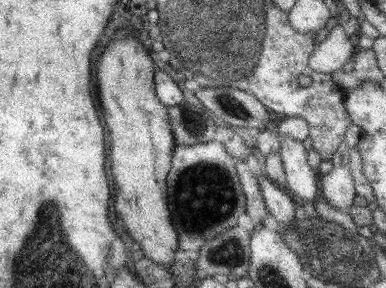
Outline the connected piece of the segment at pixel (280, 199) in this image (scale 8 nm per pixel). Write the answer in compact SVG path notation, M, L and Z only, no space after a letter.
M264 175L257 177L259 190L266 205L268 215L276 219L278 226L290 226L294 221L294 203L280 190L276 183L266 179Z

